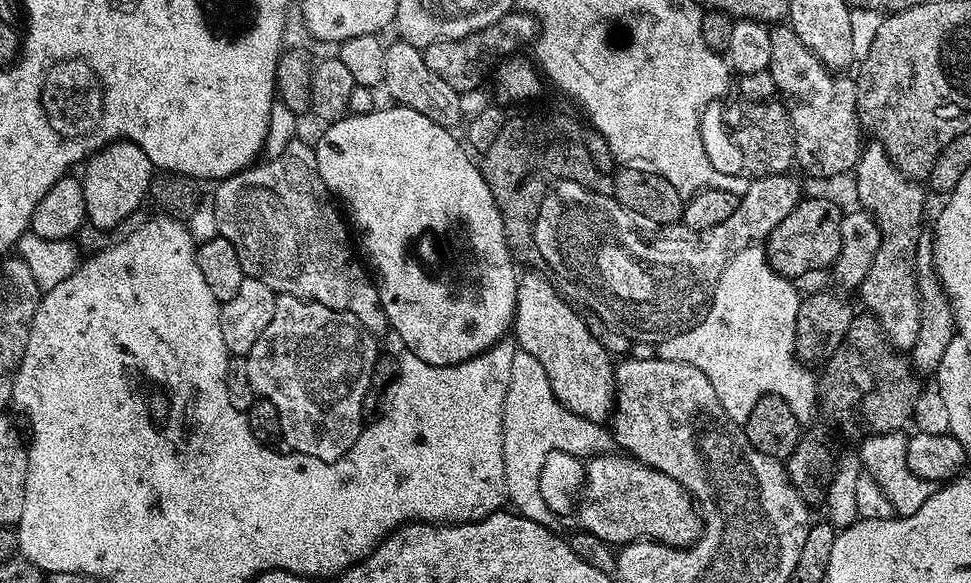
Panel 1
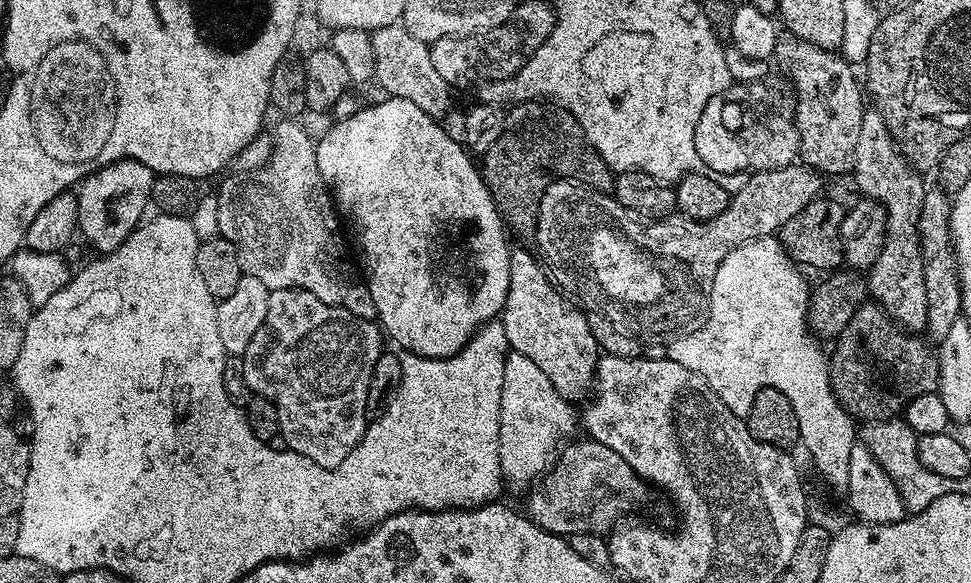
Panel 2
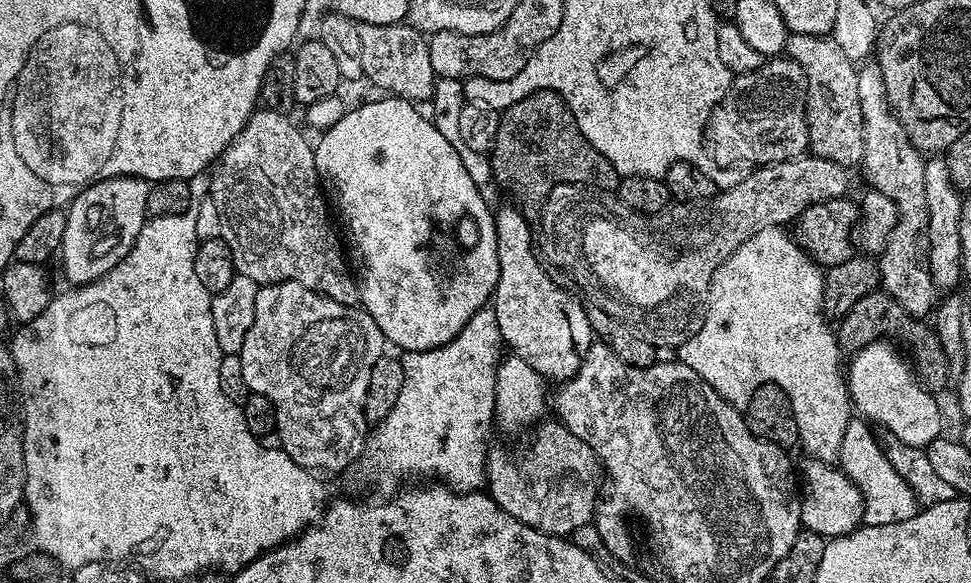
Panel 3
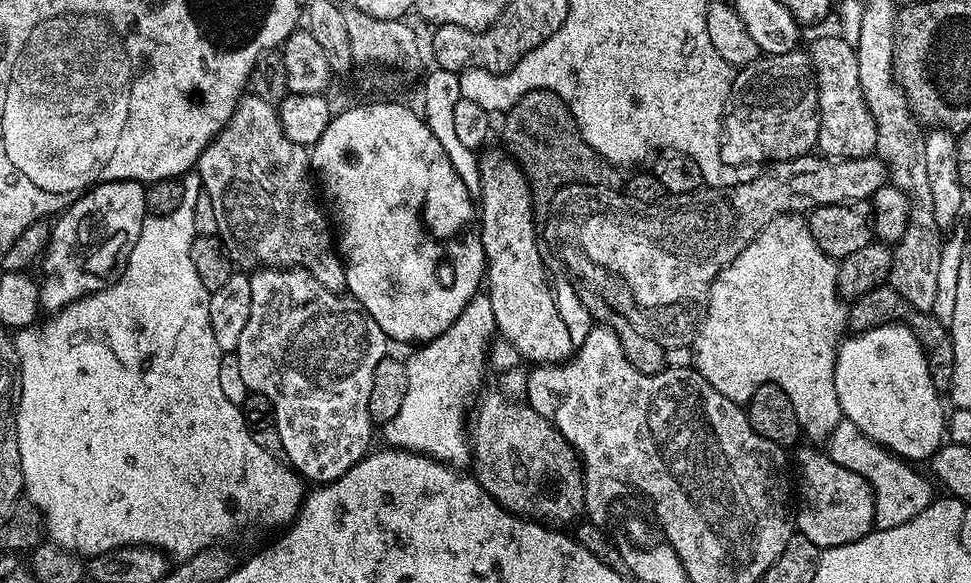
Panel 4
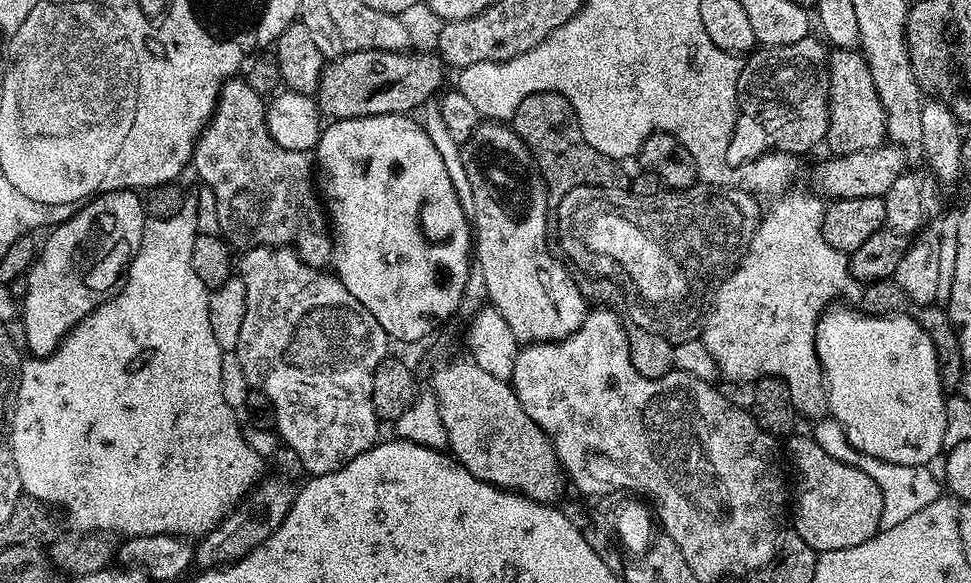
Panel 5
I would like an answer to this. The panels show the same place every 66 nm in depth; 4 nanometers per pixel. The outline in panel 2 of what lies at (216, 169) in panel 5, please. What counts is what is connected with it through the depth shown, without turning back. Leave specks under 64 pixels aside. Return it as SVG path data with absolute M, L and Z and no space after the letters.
M284 118L276 128L276 137L272 140L272 153L268 156L264 168L257 172L248 172L245 176L225 175L220 189L215 193L218 198L218 226L220 235L225 236L238 250L238 266L246 276L258 278L269 288L301 288L314 298L330 306L344 308L363 320L376 320L374 298L370 298L367 283L347 264L348 252L344 249L344 240L340 237L342 224L338 219L331 192L324 183L318 170L316 140L308 137L308 132L295 119Z

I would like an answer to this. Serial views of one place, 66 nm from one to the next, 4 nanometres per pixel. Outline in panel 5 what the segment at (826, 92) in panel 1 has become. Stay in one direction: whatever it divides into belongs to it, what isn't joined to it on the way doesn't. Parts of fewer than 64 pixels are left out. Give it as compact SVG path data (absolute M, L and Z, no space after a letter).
M841 48L828 58L828 135L826 148L836 156L858 154L858 150L874 150L885 143L886 114L870 78L868 61L859 51Z

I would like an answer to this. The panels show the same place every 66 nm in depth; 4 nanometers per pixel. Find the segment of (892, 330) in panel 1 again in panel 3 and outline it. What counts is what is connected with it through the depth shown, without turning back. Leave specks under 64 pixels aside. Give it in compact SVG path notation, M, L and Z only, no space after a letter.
M875 62L861 63L856 77L858 102L862 102L864 119L862 169L868 179L867 187L873 192L886 194L886 198L890 198L898 210L898 222L890 234L890 242L886 242L886 246L878 253L880 288L890 293L911 316L924 318L933 311L932 295L937 291L928 261L925 157L912 145L902 122L898 122L892 112L880 67Z

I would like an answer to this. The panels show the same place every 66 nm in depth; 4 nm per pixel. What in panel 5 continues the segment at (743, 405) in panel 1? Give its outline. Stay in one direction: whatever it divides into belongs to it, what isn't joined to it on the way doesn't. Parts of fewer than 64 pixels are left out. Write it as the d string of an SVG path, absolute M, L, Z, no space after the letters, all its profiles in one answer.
M809 190L788 192L777 202L773 212L765 211L762 230L754 234L748 251L730 278L716 289L714 310L707 313L702 325L704 345L706 350L710 350L710 358L714 358L721 377L747 385L761 380L763 376L777 376L786 382L786 386L792 384L790 398L796 396L796 400L804 400L801 417L805 417L808 408L816 408L808 419L812 422L829 415L824 372L816 353L816 327L826 309L839 301L836 300L839 296L845 296L848 299L845 301L856 302L862 295L861 281L852 277L849 257L834 250L822 234L825 207L825 201L815 191Z

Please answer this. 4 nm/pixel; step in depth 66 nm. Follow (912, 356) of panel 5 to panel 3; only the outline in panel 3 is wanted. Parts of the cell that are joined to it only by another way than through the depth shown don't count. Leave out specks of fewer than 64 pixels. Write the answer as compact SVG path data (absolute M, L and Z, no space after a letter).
M887 343L870 344L851 357L852 365L846 368L851 405L864 420L876 426L881 424L887 435L908 446L927 449L942 436L937 397L916 379L913 365L884 344Z

